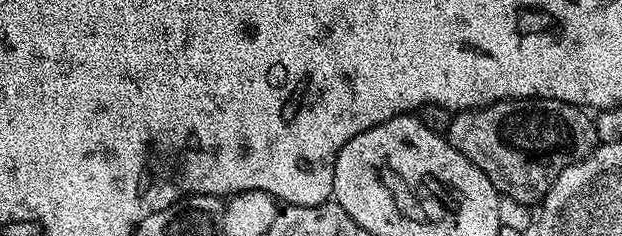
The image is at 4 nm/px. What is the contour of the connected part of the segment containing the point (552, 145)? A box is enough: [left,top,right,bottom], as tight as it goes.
[447,99,599,205]

